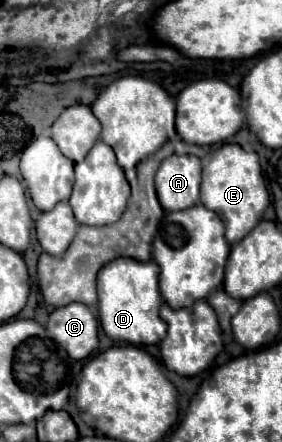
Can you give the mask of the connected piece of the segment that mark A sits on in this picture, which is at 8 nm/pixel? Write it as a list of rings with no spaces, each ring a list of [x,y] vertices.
[[[195,155],[167,157],[155,175],[155,189],[161,207],[165,211],[193,207],[199,199],[199,183],[201,183],[199,157]]]

